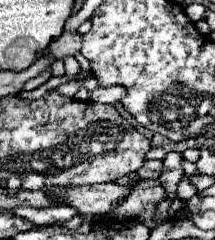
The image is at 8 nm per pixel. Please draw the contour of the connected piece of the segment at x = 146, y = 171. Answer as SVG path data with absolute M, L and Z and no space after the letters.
M145 161L135 175L137 179L159 179L161 173L163 173L163 161Z

